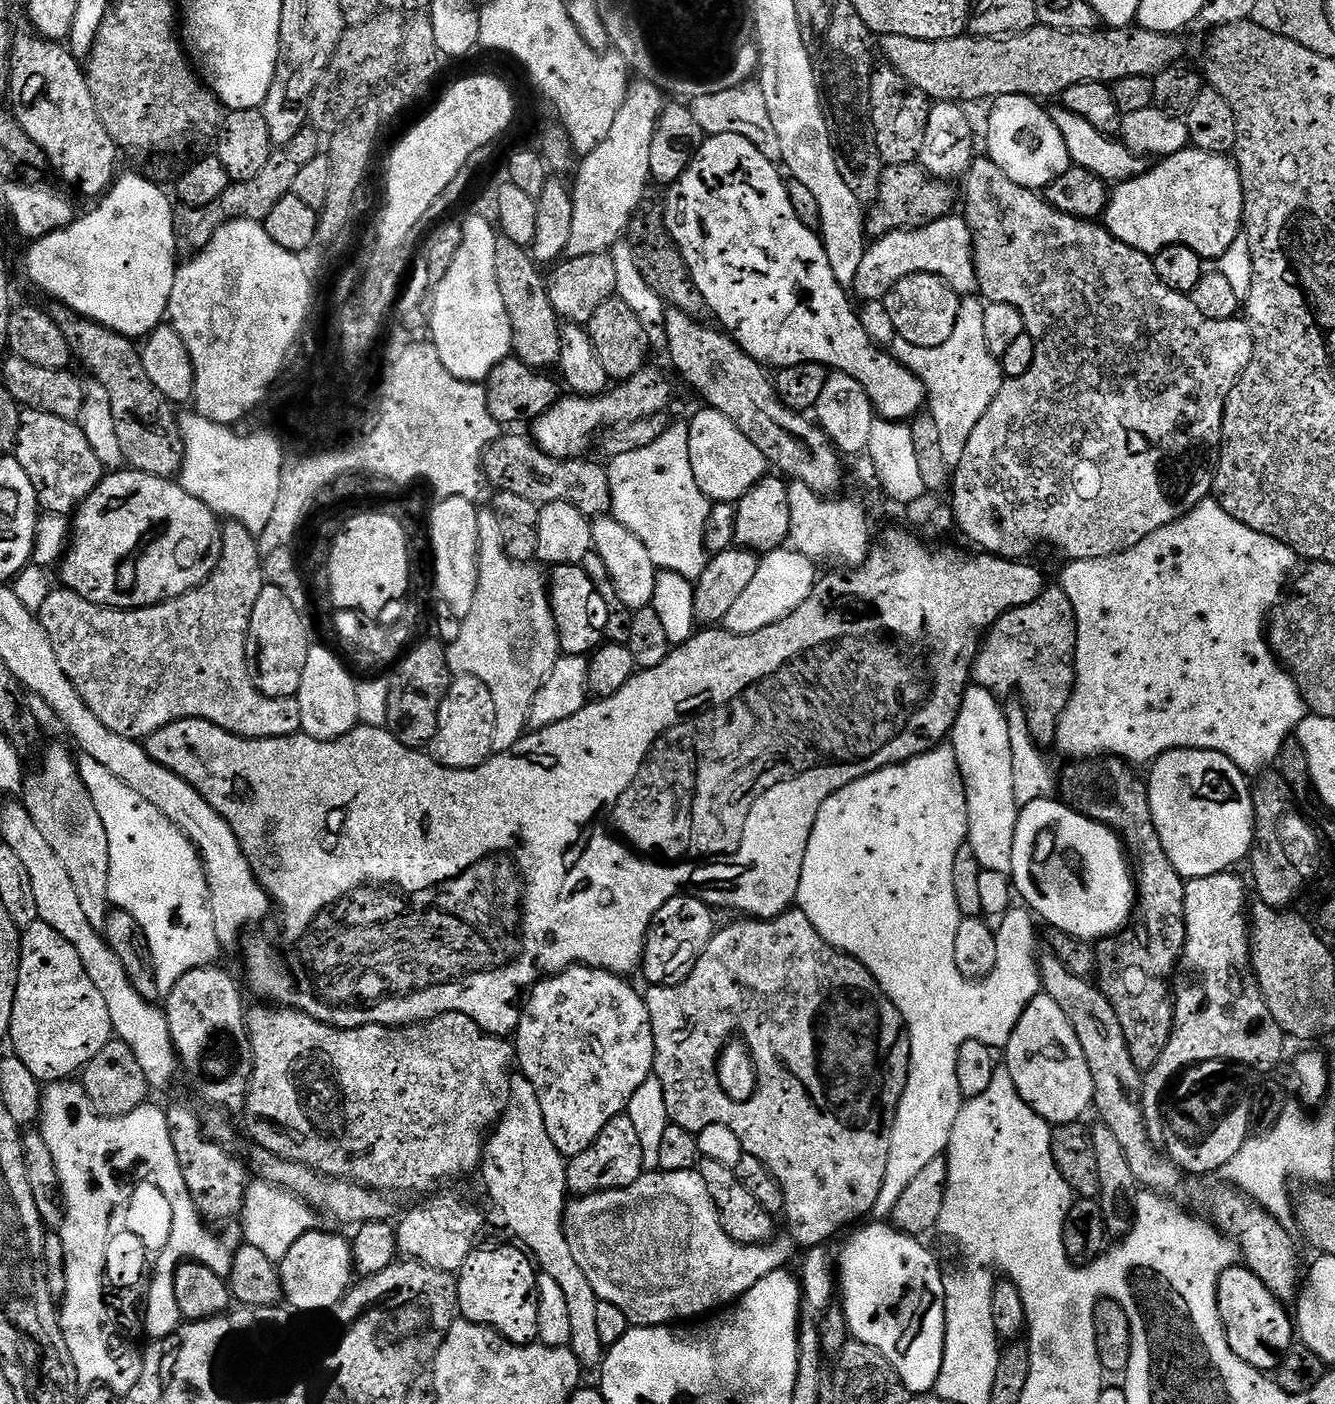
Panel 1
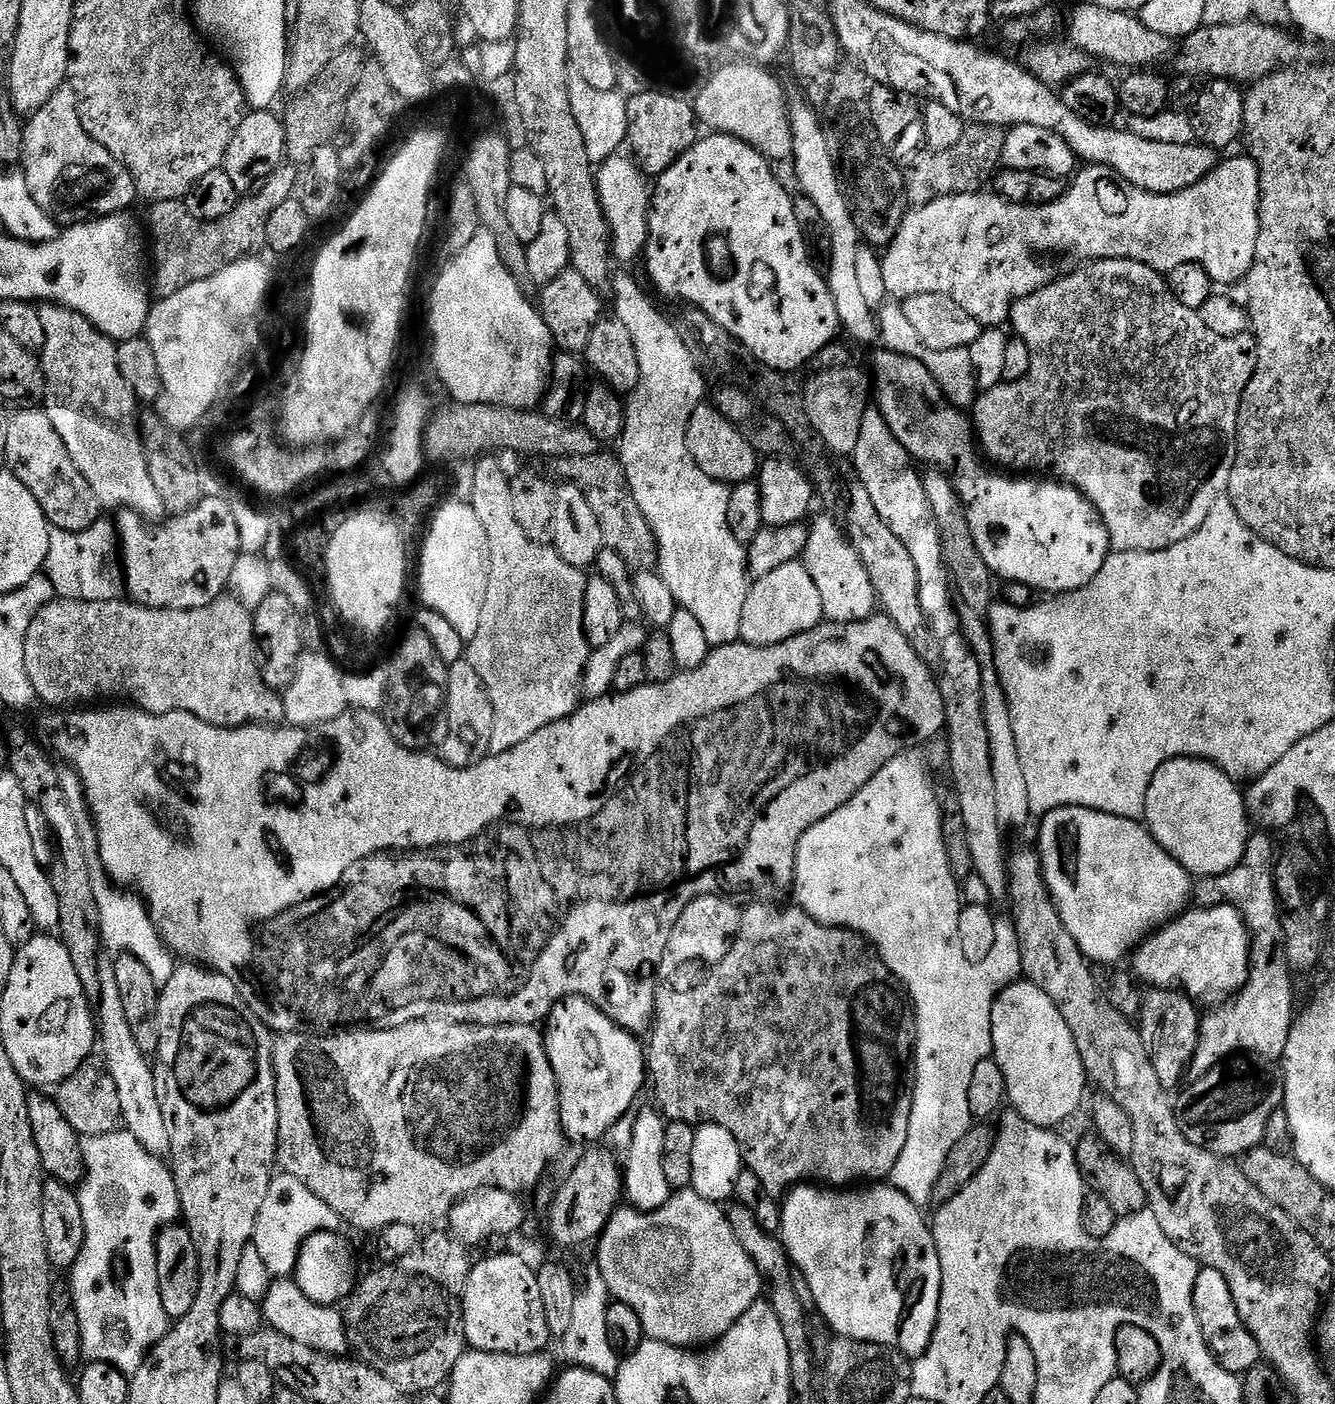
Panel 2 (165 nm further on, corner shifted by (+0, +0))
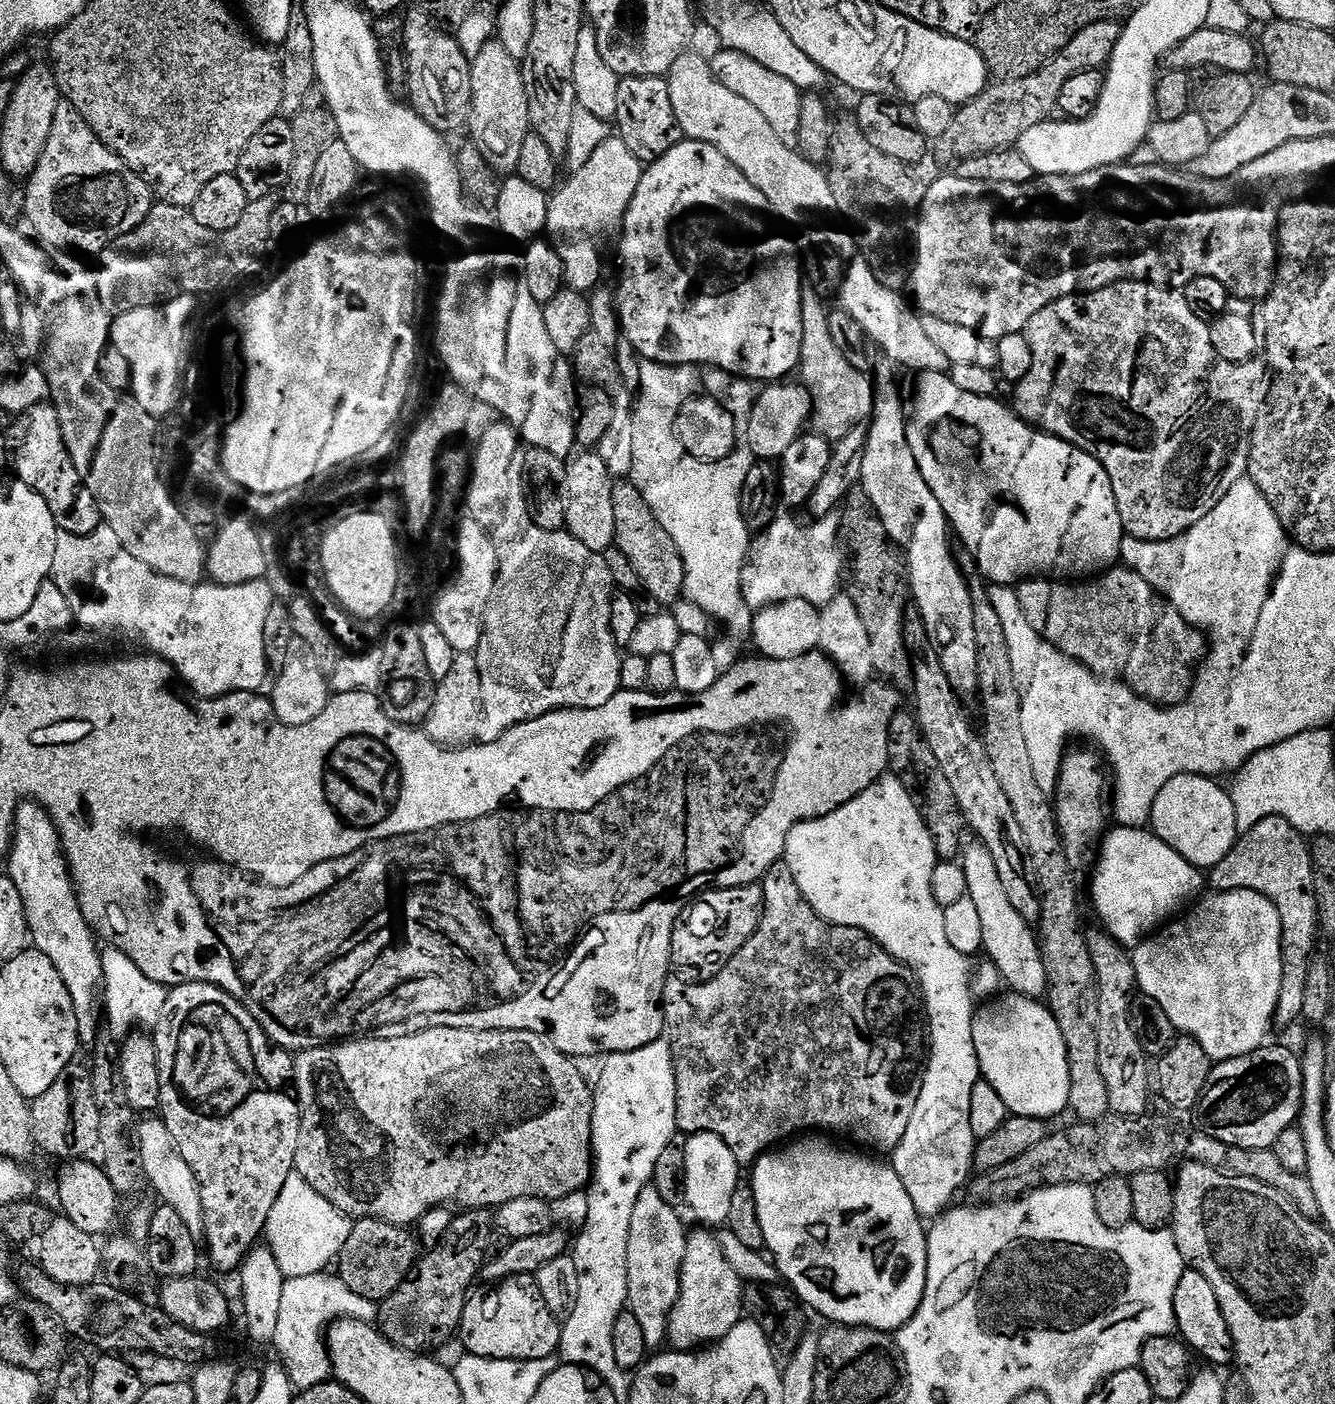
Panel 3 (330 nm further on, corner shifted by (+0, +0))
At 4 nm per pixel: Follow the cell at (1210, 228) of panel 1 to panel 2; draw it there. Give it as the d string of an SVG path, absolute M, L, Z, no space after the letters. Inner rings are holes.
M1247 154L1221 159L1202 182L1198 182L1193 188L1187 188L1174 194L1150 194L1146 190L1138 190L1130 182L1123 180L1114 170L1103 168L1097 164L1084 166L1075 173L1070 186L1065 187L1064 196L1049 204L1030 206L1029 204L1015 204L1009 200L1003 200L1001 196L989 194L987 191L967 192L966 194L953 194L943 196L929 204L913 207L905 212L904 221L894 238L894 242L888 245L882 256L882 278L886 281L886 290L893 301L903 302L914 298L918 294L942 294L954 298L984 328L998 328L1009 323L1012 308L1023 296L1029 296L1037 292L1039 288L1045 288L1061 276L1069 276L1071 272L1077 272L1085 264L1093 260L1133 260L1150 266L1155 272L1167 274L1178 270L1183 264L1201 264L1210 274L1210 278L1217 284L1239 285L1248 275L1248 271L1254 266L1254 250L1258 250L1258 230L1260 229L1260 171Z

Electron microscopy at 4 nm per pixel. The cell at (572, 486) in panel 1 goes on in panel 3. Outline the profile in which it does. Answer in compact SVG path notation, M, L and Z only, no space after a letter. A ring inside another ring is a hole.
M616 482L612 485L614 500L614 526L616 527L616 543L614 545L634 566L634 574L642 582L642 586L656 600L657 605L671 606L677 604L684 596L684 563L682 554L678 554L678 546L666 530L654 518L654 510L646 506L646 498L631 482Z

